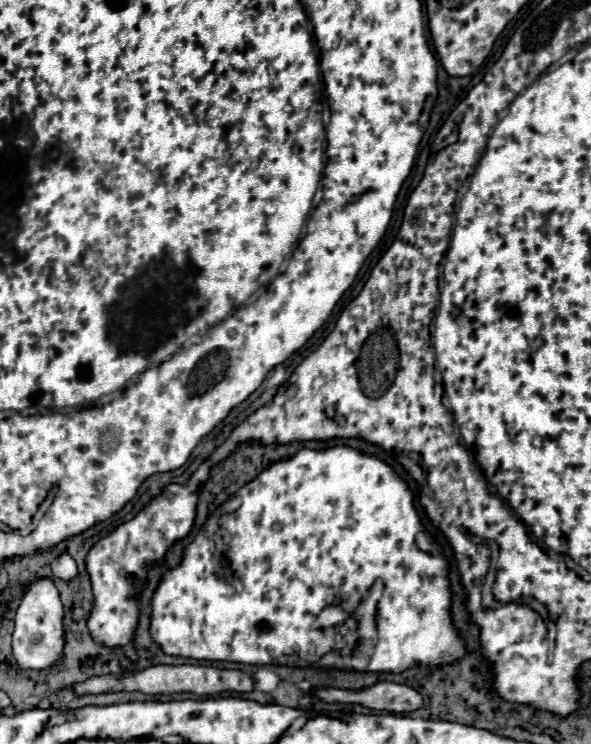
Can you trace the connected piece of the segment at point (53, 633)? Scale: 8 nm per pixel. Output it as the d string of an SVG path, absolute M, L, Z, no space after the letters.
M42 577L24 585L22 617L16 617L14 627L14 657L22 669L46 669L60 659L64 647L62 615L64 609L58 597L58 589L50 577Z

